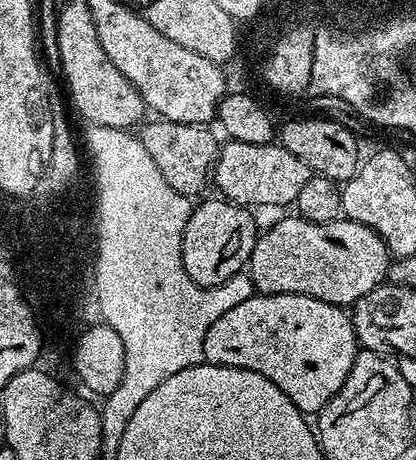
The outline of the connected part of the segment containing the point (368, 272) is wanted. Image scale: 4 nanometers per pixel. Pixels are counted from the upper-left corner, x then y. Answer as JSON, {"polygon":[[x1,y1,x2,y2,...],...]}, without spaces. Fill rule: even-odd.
{"polygon":[[298,216,280,217,279,222,271,228,266,229,257,239,253,247,252,254,249,256,247,271,253,280,254,289,261,294,269,295,271,293,303,293,308,296,319,298,320,301,331,302,333,305,341,307,350,307,355,301,369,293,371,290,377,288,377,285,384,283,388,277,389,265,391,263,391,253,383,242,381,236,377,231,371,230,370,227,363,225,363,223,356,223,353,220,333,220,331,223,313,223,310,220,303,219]]}

